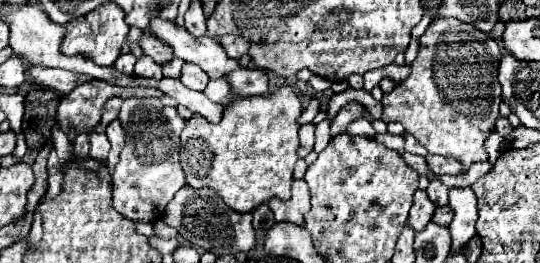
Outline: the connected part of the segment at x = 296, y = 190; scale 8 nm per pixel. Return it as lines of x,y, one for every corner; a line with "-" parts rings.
295,179
293,181
293,197
289,201
271,199
267,205
271,207
277,223
303,225
305,223
305,213
311,209
307,183
303,179

